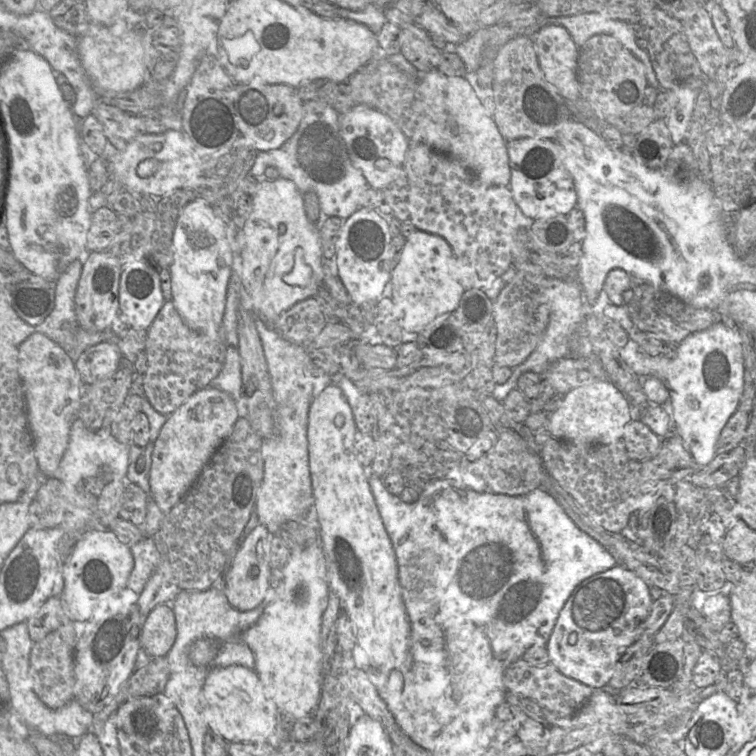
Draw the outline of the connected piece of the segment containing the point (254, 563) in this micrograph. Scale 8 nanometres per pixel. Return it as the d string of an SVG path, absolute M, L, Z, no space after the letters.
M259 524L257 527L255 527L250 533L249 535L246 537L244 543L242 544L241 548L239 549L239 551L236 553L234 559L233 559L233 563L230 567L230 569L224 574L222 575L216 582L216 584L213 584L214 586L220 586L221 589L223 590L229 604L235 608L238 611L249 611L252 610L256 607L258 607L259 605L263 604L266 601L266 593L268 590L270 590L271 586L270 586L270 565L269 565L269 539L271 537L271 534L269 532L269 530L262 524Z

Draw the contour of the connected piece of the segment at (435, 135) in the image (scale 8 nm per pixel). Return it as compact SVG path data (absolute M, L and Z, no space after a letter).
M436 69L420 75L419 118L422 143L458 160L487 185L509 186L510 166L507 142L464 77L448 77Z

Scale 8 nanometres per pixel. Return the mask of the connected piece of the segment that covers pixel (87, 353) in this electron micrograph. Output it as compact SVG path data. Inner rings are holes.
M118 339L87 348L75 361L82 384L93 384L111 377L119 369L121 357Z

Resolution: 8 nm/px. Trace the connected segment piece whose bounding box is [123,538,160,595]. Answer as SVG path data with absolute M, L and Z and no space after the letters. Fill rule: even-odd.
M143 538L131 545L134 567L123 590L134 590L138 595L143 591L160 561L160 554L154 538Z

